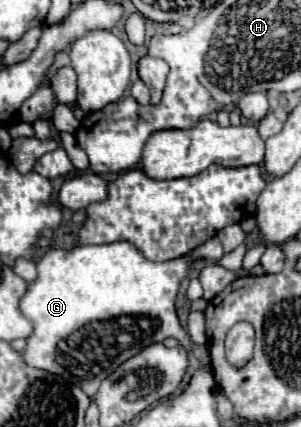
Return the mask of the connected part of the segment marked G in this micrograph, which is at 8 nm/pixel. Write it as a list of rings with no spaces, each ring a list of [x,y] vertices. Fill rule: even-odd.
[[[218,237],[170,261],[150,261],[130,241],[48,249],[36,263],[38,279],[28,285],[28,293],[20,301],[20,311],[34,323],[24,361],[72,381],[94,399],[100,383],[148,345],[176,337],[182,347],[190,349],[192,343],[180,327],[174,297],[190,265],[200,259],[210,261],[208,255],[212,261],[224,255]]]

